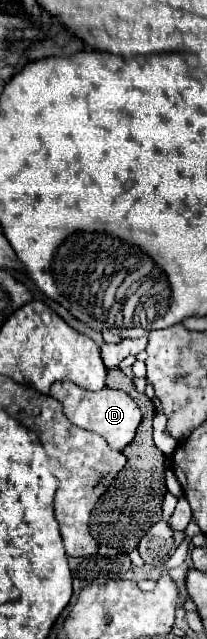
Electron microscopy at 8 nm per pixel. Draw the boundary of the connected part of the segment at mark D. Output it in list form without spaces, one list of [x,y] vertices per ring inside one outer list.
[[[57,381],[51,387],[49,395],[61,401],[69,421],[73,421],[81,429],[99,433],[107,441],[109,447],[121,451],[125,445],[129,445],[135,439],[135,431],[141,423],[141,409],[125,391],[111,389],[111,387],[103,387],[101,391],[87,391],[87,389],[77,387],[71,381]]]

